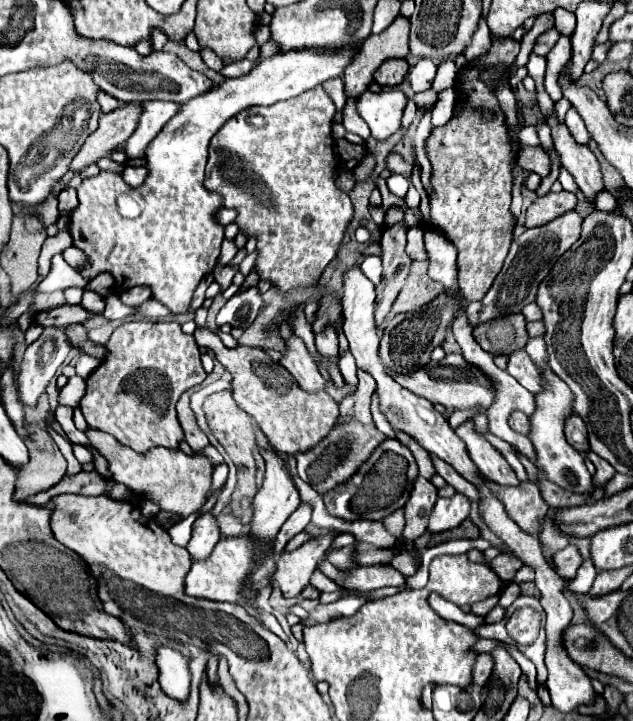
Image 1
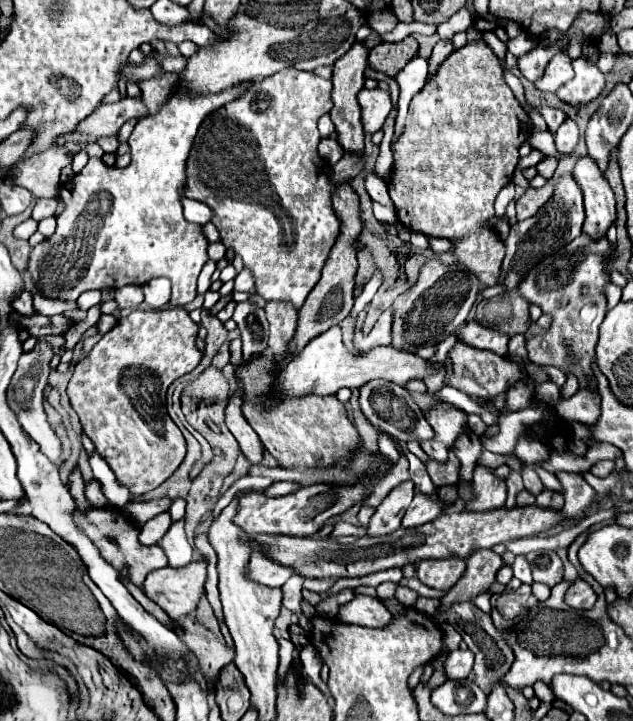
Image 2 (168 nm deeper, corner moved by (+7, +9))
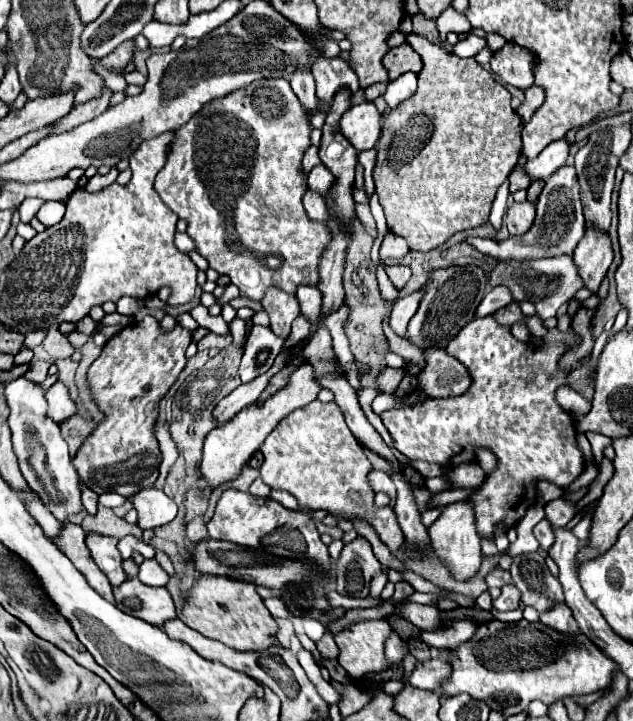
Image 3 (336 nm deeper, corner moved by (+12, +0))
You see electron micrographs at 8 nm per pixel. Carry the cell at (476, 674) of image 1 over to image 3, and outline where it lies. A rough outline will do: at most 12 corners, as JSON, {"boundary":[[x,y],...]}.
{"boundary":[[432,656],[416,662],[408,682],[438,690],[450,676],[448,664]]}

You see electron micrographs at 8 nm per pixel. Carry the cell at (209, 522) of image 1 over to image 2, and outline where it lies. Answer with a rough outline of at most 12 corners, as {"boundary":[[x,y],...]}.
{"boundary":[[175,521],[159,541],[171,567],[193,559],[185,521]]}

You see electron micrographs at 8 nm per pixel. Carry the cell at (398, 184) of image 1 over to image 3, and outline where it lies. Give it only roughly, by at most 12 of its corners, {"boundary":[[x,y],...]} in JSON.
{"boundary":[[402,74],[388,84],[384,100],[396,108],[416,92],[416,74]]}

